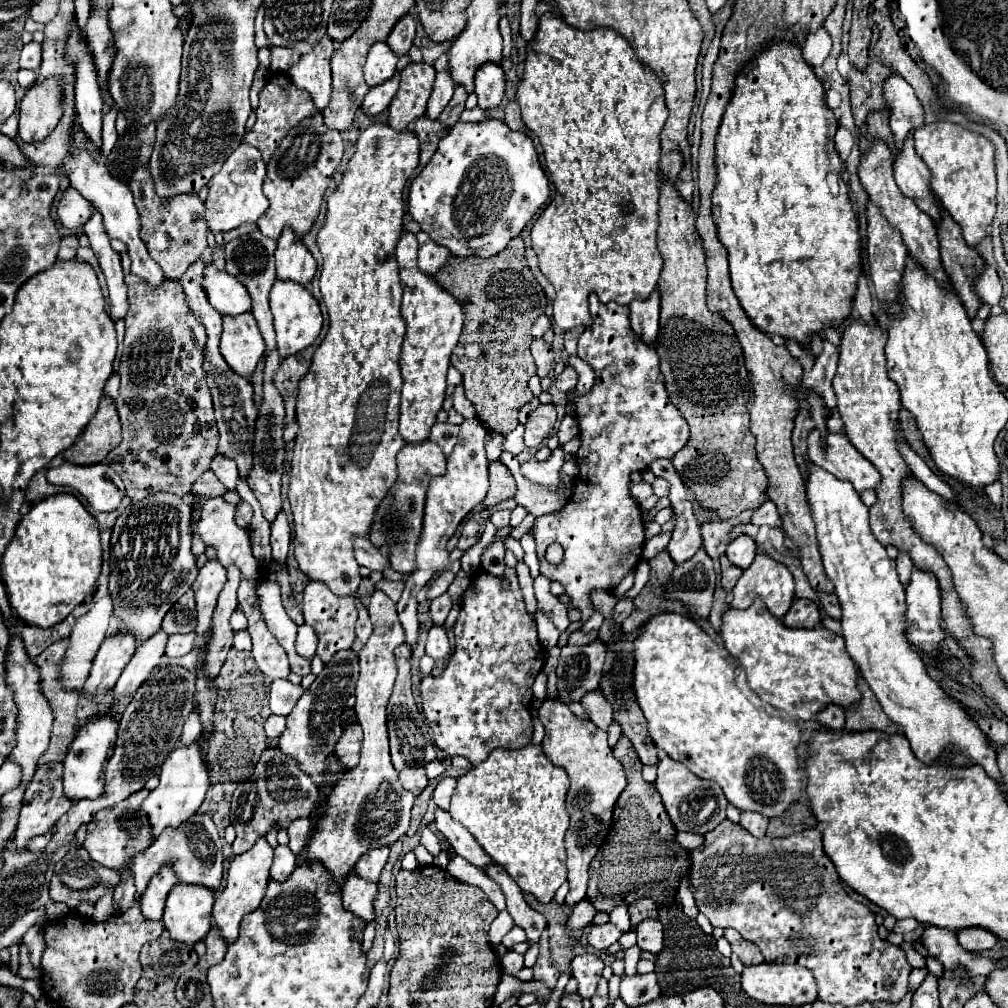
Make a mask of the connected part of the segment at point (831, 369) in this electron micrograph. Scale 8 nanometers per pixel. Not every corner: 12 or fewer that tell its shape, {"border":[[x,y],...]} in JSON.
{"border":[[822,338],[822,354],[802,376],[802,392],[822,394],[828,410],[836,406],[832,378],[838,348]]}

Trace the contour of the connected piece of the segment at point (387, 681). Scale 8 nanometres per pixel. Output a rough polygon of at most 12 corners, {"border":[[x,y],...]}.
{"border":[[382,590],[368,612],[354,710],[360,764],[308,844],[338,882],[404,836],[416,798],[390,762],[386,704],[404,642]]}

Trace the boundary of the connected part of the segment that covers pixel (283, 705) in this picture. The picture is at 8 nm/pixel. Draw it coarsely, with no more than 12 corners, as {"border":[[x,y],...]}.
{"border":[[286,678],[270,686],[272,714],[286,716],[294,708],[302,686]]}

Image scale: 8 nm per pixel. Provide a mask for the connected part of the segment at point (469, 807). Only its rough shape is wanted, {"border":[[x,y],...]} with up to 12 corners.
{"border":[[496,748],[448,812],[524,892],[566,880],[568,774]]}

